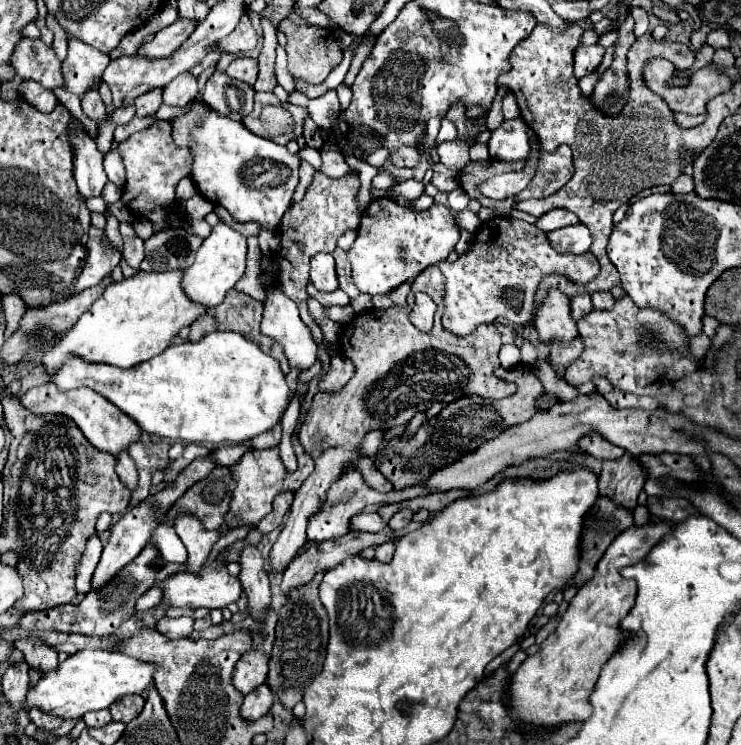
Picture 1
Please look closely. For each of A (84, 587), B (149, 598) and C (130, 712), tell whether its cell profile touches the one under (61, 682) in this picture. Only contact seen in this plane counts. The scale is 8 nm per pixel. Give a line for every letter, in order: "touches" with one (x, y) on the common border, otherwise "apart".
A: apart
B: apart
C: touches (124, 696)

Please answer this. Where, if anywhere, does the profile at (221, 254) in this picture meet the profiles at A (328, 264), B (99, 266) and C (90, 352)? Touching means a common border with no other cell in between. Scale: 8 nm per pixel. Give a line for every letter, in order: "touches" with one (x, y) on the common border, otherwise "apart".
A: apart
B: apart
C: touches (188, 295)

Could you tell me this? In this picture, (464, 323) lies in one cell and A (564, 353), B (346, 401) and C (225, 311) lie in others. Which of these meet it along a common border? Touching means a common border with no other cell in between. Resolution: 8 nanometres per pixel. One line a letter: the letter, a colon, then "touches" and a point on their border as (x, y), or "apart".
A: apart
B: touches (451, 330)
C: apart

